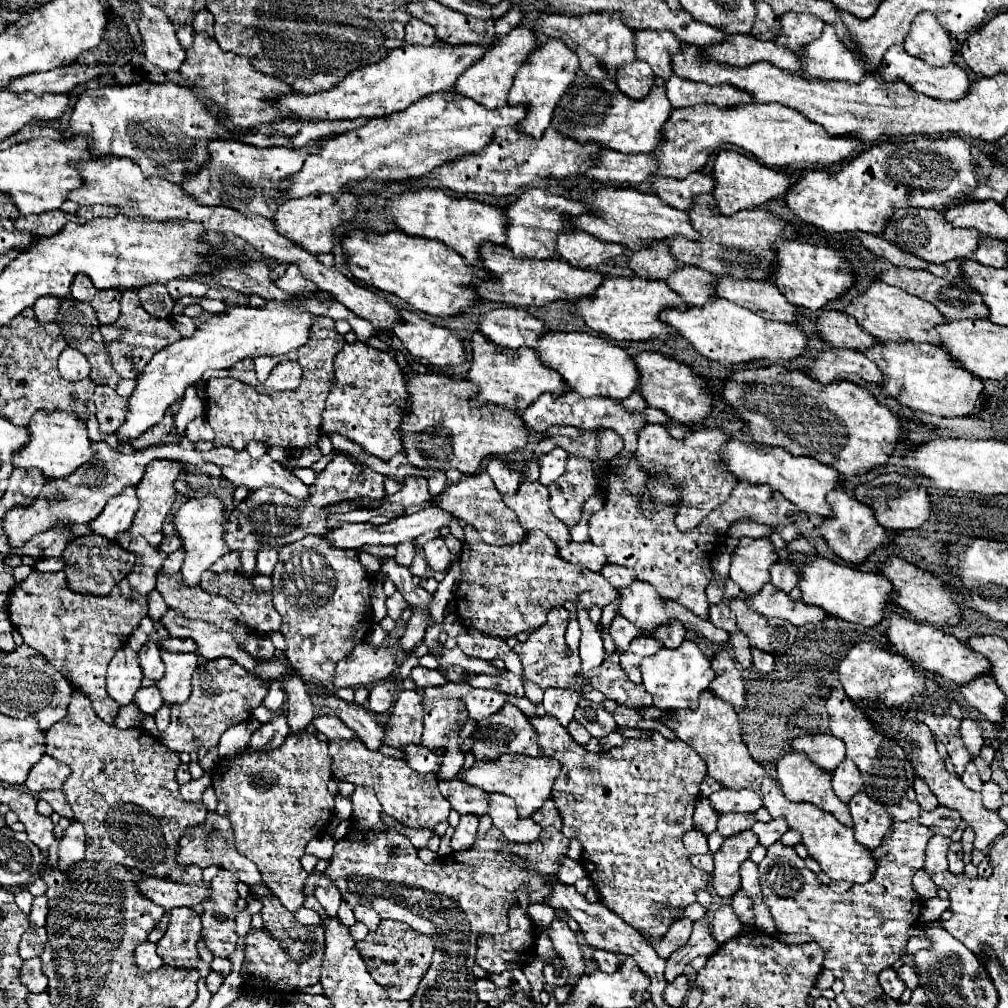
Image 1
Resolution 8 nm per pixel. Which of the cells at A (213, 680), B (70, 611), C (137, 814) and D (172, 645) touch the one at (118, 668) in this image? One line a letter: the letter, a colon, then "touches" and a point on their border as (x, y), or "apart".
A: apart
B: touches (105, 678)
C: apart
D: apart

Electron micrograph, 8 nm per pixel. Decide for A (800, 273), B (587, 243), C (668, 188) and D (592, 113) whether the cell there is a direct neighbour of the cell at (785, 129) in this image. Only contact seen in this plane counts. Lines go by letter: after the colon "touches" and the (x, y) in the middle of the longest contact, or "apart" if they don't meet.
A: apart
B: apart
C: touches (675, 177)
D: touches (661, 130)

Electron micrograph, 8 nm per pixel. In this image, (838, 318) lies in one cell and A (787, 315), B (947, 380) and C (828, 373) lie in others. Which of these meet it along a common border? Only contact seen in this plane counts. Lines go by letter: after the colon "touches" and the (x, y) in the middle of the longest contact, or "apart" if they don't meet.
A: apart
B: touches (871, 347)
C: touches (846, 348)

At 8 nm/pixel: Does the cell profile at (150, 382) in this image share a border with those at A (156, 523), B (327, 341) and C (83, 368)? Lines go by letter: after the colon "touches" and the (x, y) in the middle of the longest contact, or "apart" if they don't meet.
A: apart
B: touches (308, 334)
C: apart

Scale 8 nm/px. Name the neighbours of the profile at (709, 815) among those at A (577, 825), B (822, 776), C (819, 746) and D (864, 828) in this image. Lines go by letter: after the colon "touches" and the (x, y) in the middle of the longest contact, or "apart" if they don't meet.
A: touches (693, 812)
B: apart
C: apart
D: apart

